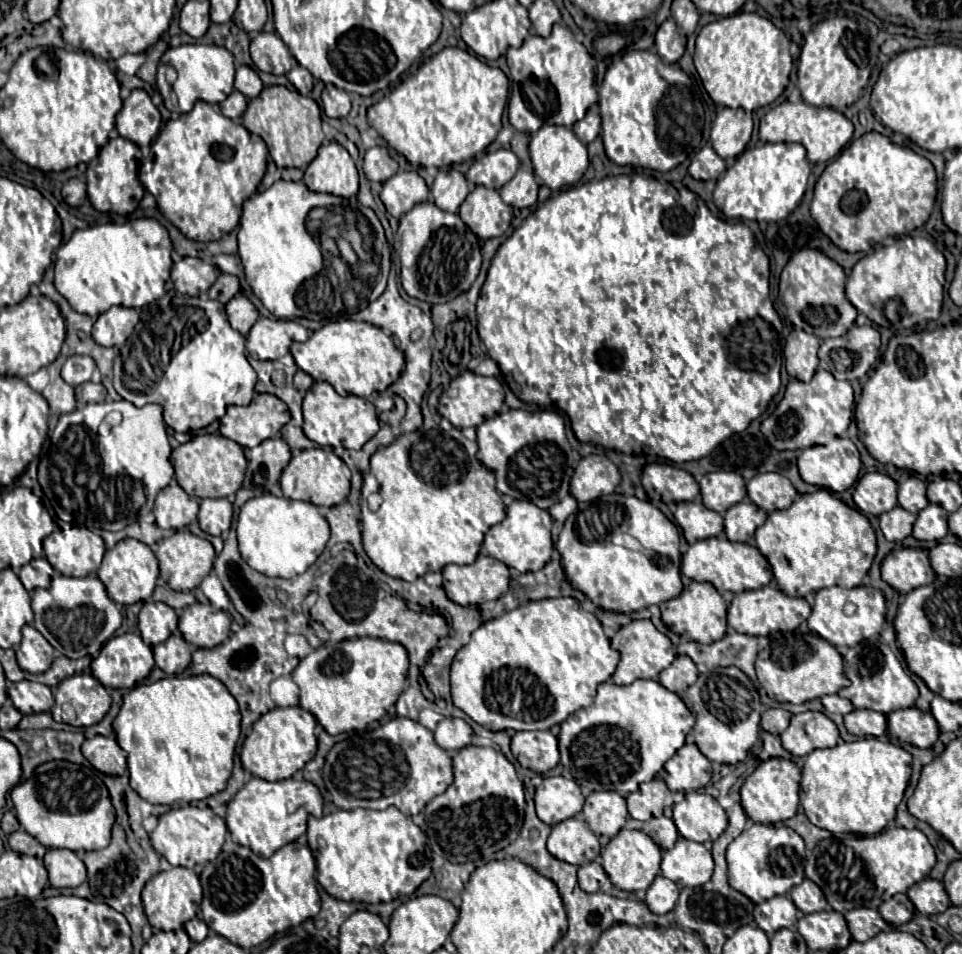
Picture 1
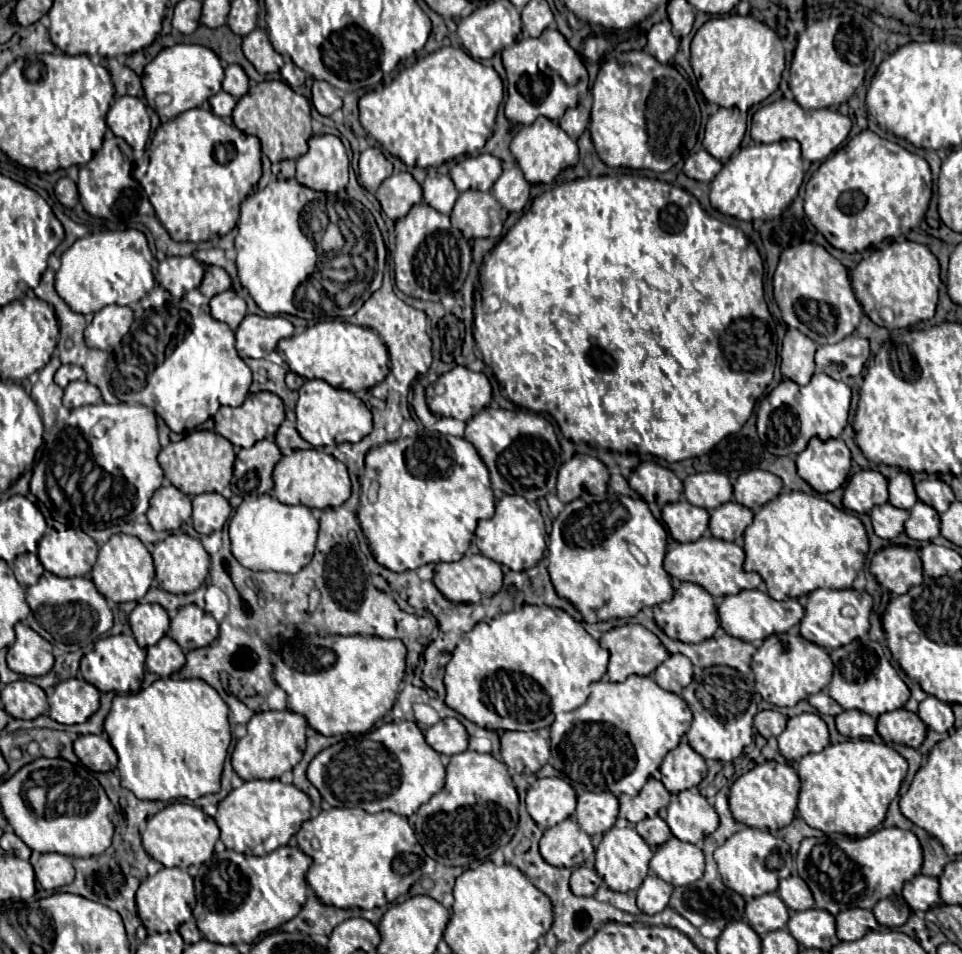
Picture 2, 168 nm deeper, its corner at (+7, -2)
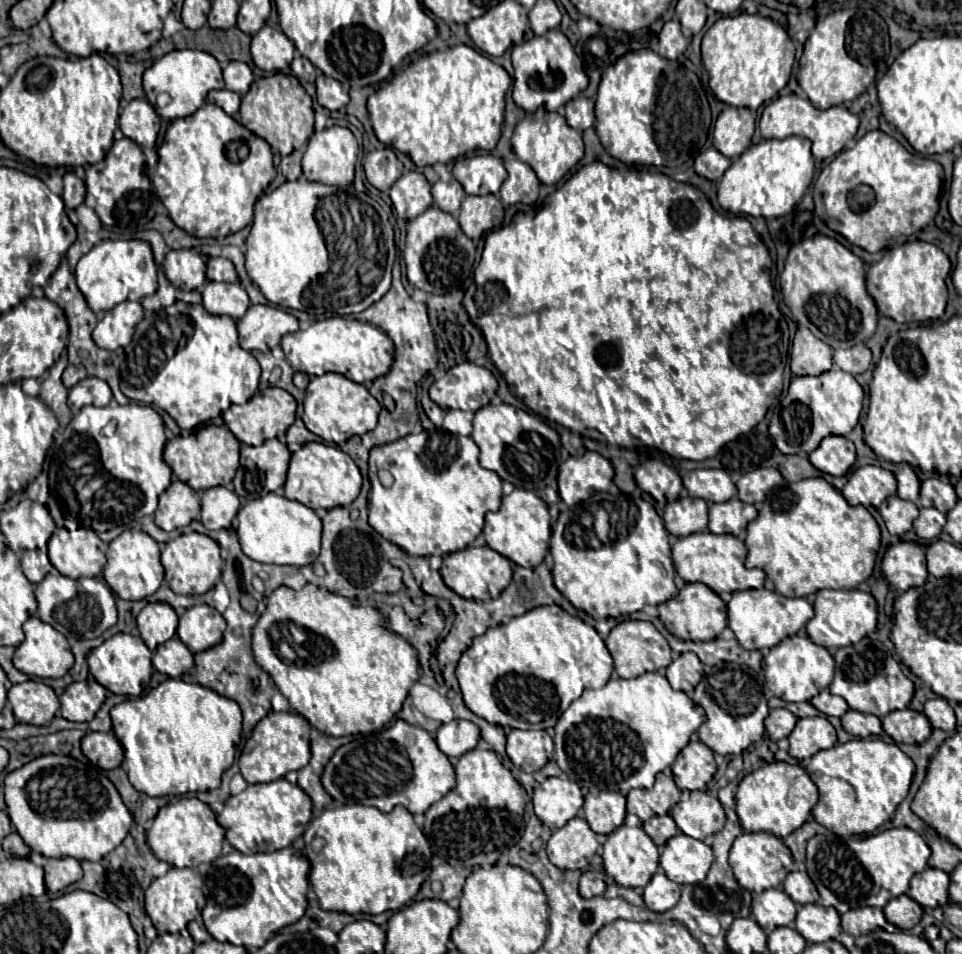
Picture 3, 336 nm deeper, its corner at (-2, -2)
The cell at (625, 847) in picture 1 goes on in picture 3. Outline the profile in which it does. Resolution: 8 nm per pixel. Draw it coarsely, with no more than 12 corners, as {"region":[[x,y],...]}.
{"region":[[623,824],[603,844],[607,876],[645,886],[659,866],[641,826]]}

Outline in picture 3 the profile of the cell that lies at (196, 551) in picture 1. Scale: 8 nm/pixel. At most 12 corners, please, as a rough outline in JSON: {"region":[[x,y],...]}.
{"region":[[205,534],[163,548],[165,584],[205,594],[219,580],[219,544]]}

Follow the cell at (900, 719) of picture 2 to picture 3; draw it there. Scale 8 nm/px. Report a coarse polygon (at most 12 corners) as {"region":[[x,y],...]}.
{"region":[[911,708],[883,718],[883,730],[903,744],[931,736],[925,714]]}

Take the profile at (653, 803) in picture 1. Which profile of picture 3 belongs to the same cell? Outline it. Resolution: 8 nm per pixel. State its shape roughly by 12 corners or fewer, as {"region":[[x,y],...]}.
{"region":[[657,774],[651,790],[631,790],[627,812],[649,820],[681,798],[673,778]]}

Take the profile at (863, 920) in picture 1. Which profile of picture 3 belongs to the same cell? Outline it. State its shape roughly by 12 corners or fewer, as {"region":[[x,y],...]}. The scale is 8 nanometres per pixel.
{"region":[[865,906],[841,914],[841,930],[861,936],[883,928],[897,932],[881,908]]}

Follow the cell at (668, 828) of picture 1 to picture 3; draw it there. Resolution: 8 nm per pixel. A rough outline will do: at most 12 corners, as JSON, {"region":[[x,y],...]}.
{"region":[[669,814],[645,820],[643,828],[659,848],[677,834]]}

